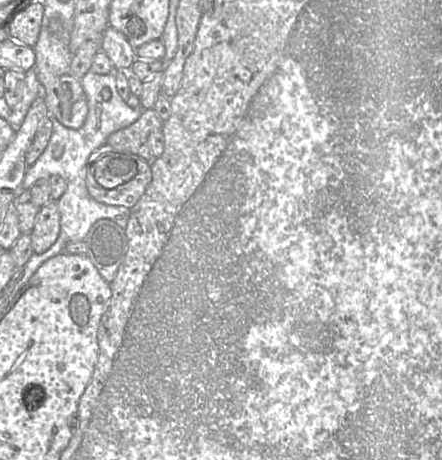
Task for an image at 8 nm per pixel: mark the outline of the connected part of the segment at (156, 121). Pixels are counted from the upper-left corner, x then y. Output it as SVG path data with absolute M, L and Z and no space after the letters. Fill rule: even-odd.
M153 108L146 109L141 116L130 126L112 133L106 141L117 150L138 155L147 161L156 159L148 147L149 135L162 130L164 121L158 116Z

